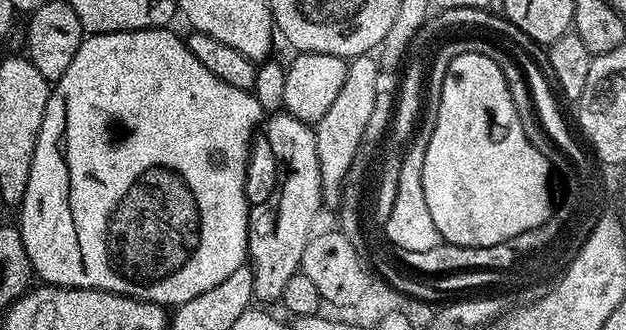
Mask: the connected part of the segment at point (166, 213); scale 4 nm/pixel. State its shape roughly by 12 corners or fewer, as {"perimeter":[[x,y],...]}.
{"perimeter":[[169,27],[50,89],[43,285],[177,306],[247,263],[264,113]]}

